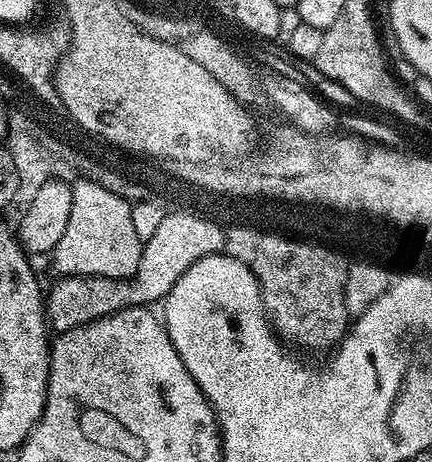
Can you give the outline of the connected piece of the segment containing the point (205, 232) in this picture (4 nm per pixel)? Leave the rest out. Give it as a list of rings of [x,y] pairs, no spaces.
[[[170,211],[160,221],[160,226],[156,229],[156,234],[148,237],[148,241],[142,244],[142,256],[136,271],[129,278],[104,276],[76,276],[68,275],[59,278],[59,283],[54,283],[44,295],[46,304],[46,322],[49,330],[54,333],[71,331],[80,325],[88,325],[100,317],[108,317],[112,313],[120,313],[120,309],[125,307],[144,307],[147,305],[161,304],[165,300],[166,294],[174,287],[179,286],[189,276],[190,266],[193,263],[200,263],[217,256],[218,250],[226,247],[226,231],[218,223],[213,223],[210,219],[205,219],[202,215],[193,215],[190,211]]]

